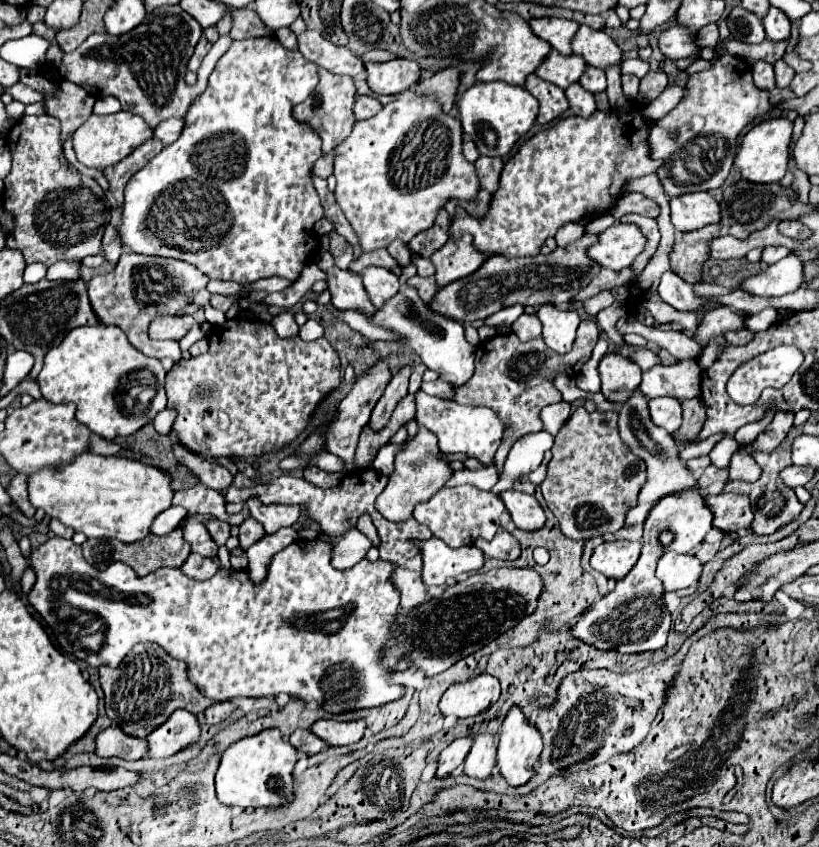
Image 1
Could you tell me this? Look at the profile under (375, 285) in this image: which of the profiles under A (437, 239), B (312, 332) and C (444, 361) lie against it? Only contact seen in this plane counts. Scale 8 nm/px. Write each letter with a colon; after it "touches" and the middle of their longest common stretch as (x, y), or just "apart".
A: apart
B: apart
C: touches (390, 298)

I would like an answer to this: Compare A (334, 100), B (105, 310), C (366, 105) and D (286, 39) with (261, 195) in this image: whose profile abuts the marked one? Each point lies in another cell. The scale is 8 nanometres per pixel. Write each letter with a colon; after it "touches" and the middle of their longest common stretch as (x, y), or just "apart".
A: touches (303, 123)
B: touches (171, 258)
C: apart
D: touches (282, 44)

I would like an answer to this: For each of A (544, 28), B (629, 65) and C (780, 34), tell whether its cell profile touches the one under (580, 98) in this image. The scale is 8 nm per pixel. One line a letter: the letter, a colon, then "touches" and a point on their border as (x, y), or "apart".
A: apart
B: apart
C: apart

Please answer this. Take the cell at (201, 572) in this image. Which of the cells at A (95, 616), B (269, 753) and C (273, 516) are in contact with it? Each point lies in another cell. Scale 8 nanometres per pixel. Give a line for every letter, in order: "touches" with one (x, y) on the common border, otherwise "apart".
A: touches (197, 578)
B: apart
C: apart

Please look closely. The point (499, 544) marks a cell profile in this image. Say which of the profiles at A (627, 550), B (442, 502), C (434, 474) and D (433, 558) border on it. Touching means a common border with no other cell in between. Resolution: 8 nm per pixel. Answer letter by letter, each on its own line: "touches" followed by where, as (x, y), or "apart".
A: apart
B: touches (488, 539)
C: apart
D: touches (480, 550)

